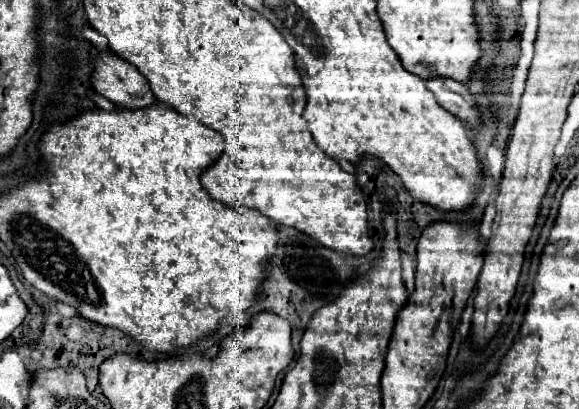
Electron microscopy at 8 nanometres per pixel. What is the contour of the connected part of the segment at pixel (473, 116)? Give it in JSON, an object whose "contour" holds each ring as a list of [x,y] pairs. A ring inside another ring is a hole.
{"contour":[[[428,78],[424,82],[440,106],[444,106],[448,112],[468,122],[470,126],[478,126],[478,112],[474,108],[474,100],[462,82],[456,82],[454,78]]]}

